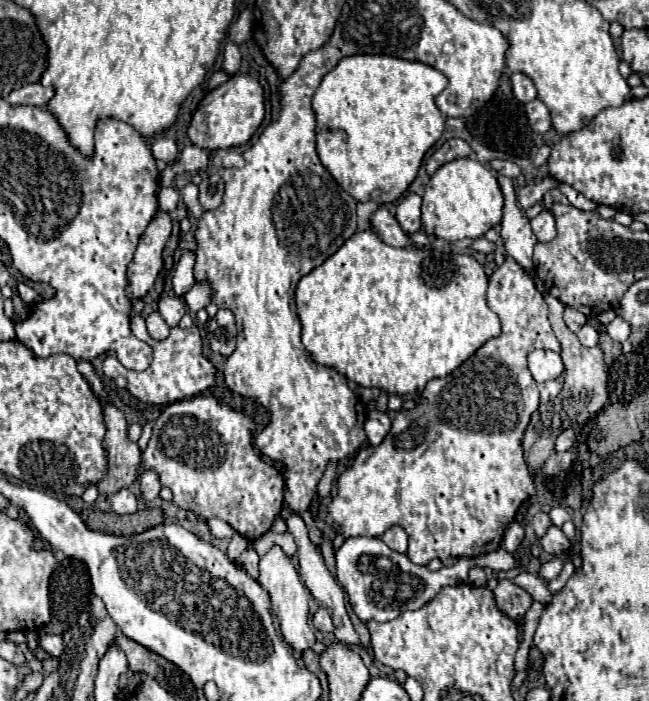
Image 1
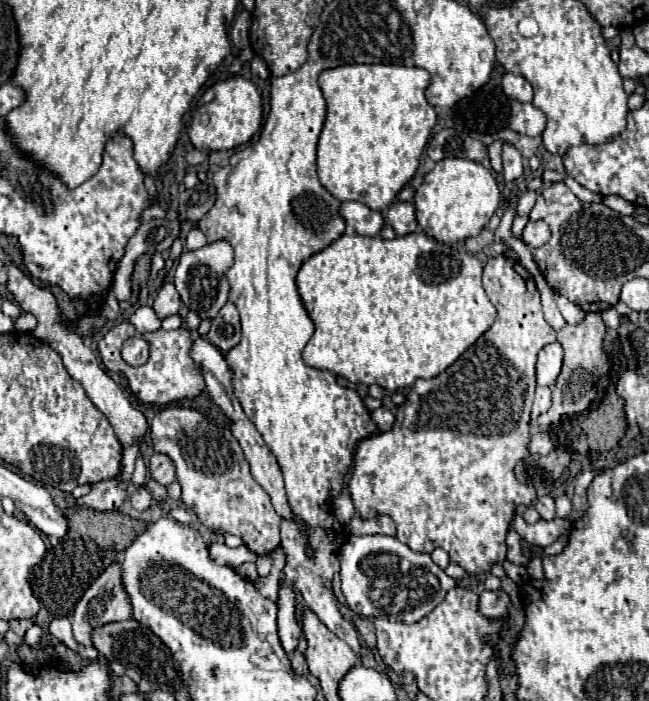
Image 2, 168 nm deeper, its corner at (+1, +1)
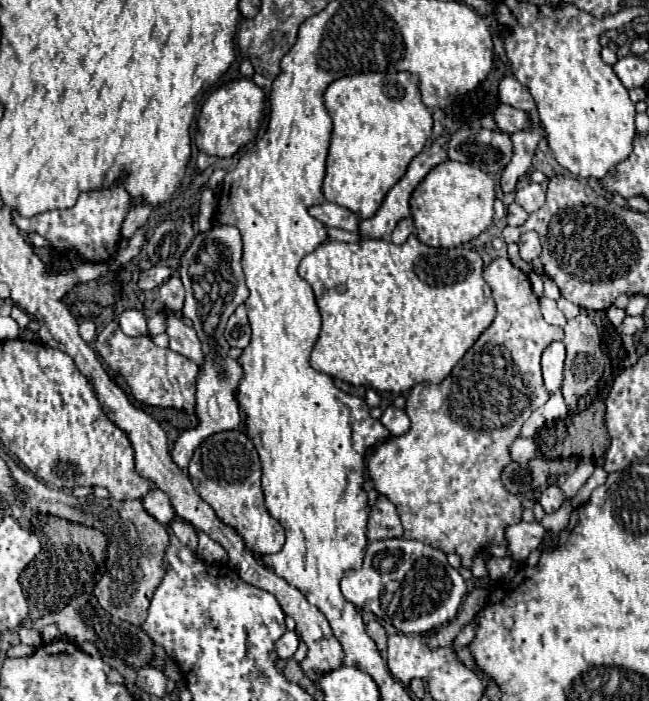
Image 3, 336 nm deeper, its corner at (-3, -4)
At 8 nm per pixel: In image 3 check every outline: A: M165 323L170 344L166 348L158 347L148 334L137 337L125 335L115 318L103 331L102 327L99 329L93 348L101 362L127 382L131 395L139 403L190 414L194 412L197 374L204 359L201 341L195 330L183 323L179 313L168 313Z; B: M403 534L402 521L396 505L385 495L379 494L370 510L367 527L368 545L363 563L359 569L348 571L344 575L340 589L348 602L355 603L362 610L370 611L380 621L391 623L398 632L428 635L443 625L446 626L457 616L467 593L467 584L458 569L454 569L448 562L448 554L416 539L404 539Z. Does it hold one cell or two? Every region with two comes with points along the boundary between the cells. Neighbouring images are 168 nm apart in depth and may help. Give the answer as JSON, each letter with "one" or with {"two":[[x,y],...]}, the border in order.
{"A":{"two":[[170,346],[172,350],[184,354],[199,366]]},"B":{"two":[[401,538],[380,538],[368,542]]}}

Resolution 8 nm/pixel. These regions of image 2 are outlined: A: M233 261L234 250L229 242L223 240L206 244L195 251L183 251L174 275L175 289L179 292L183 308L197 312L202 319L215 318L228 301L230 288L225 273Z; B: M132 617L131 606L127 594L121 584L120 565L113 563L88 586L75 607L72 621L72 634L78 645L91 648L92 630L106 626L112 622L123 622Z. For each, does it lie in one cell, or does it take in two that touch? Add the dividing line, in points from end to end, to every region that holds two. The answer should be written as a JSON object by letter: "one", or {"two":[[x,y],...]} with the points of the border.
{"A":"one","B":"one"}

